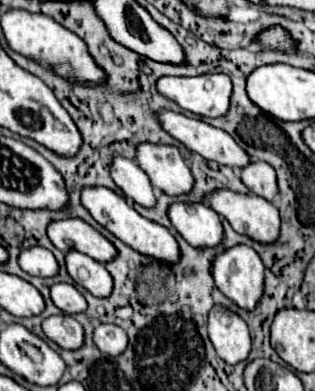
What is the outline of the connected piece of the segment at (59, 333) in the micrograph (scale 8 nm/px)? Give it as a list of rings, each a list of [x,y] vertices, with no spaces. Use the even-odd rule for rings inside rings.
[[[57,315],[43,321],[43,333],[55,341],[61,349],[81,349],[83,347],[83,327],[71,315]]]

